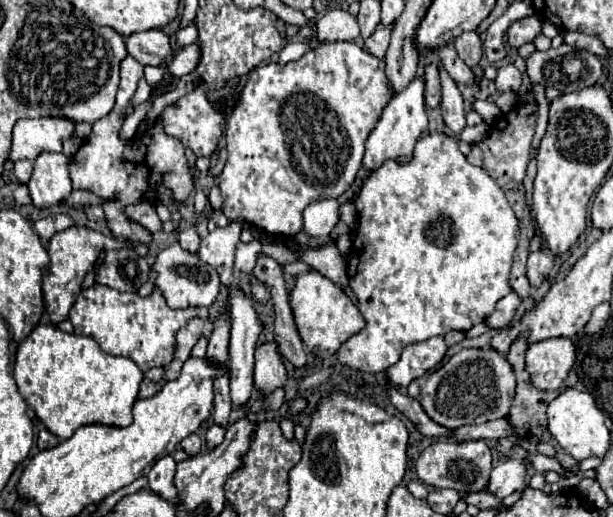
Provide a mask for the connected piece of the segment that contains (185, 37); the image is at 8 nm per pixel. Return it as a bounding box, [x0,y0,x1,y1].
[176,23,198,47]

